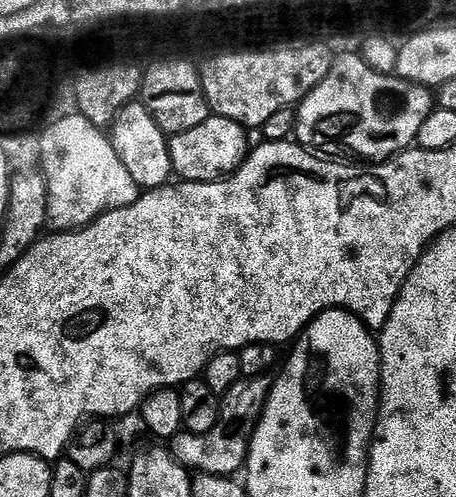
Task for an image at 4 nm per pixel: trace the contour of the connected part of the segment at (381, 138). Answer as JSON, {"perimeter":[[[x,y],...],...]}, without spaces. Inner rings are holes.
{"perimeter":[[[336,55],[327,77],[298,105],[293,136],[311,150],[323,150],[319,148],[325,147],[334,136],[343,136],[344,146],[355,155],[352,157],[367,162],[382,162],[415,144],[417,130],[421,130],[425,118],[429,118],[432,107],[432,89],[404,80],[398,74],[374,72],[363,61],[362,55]]]}

